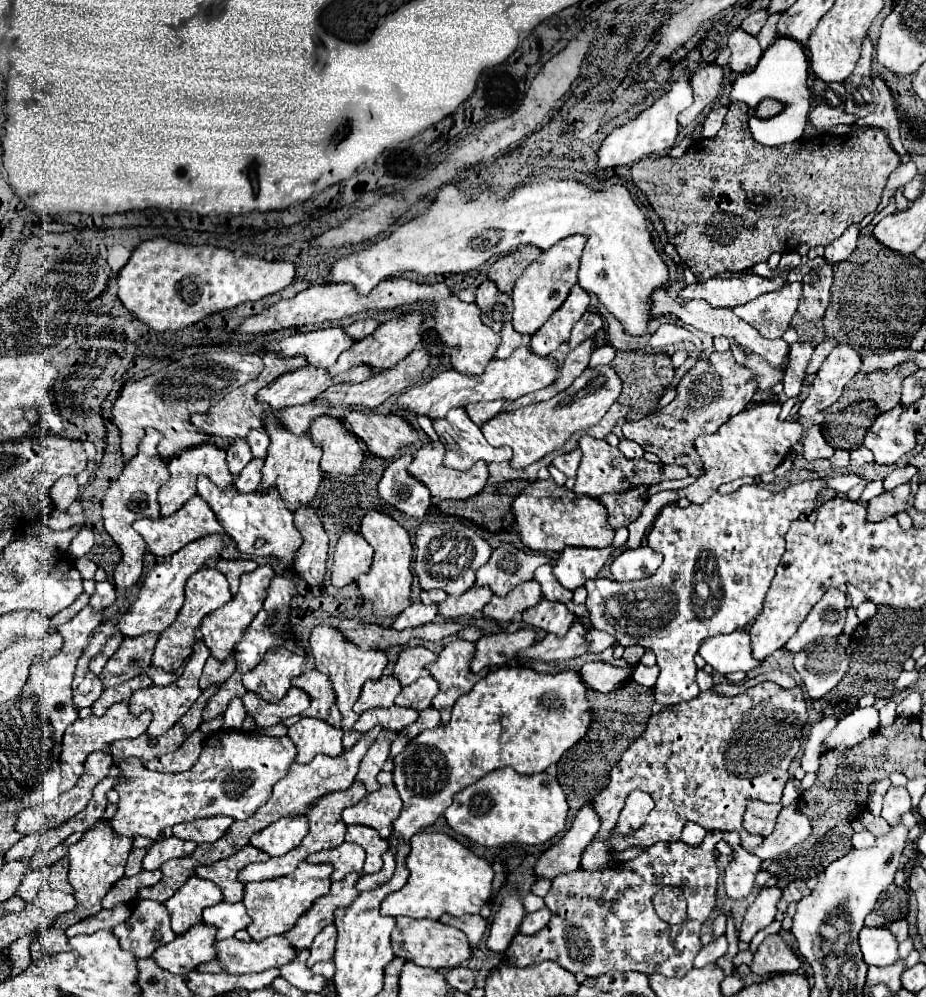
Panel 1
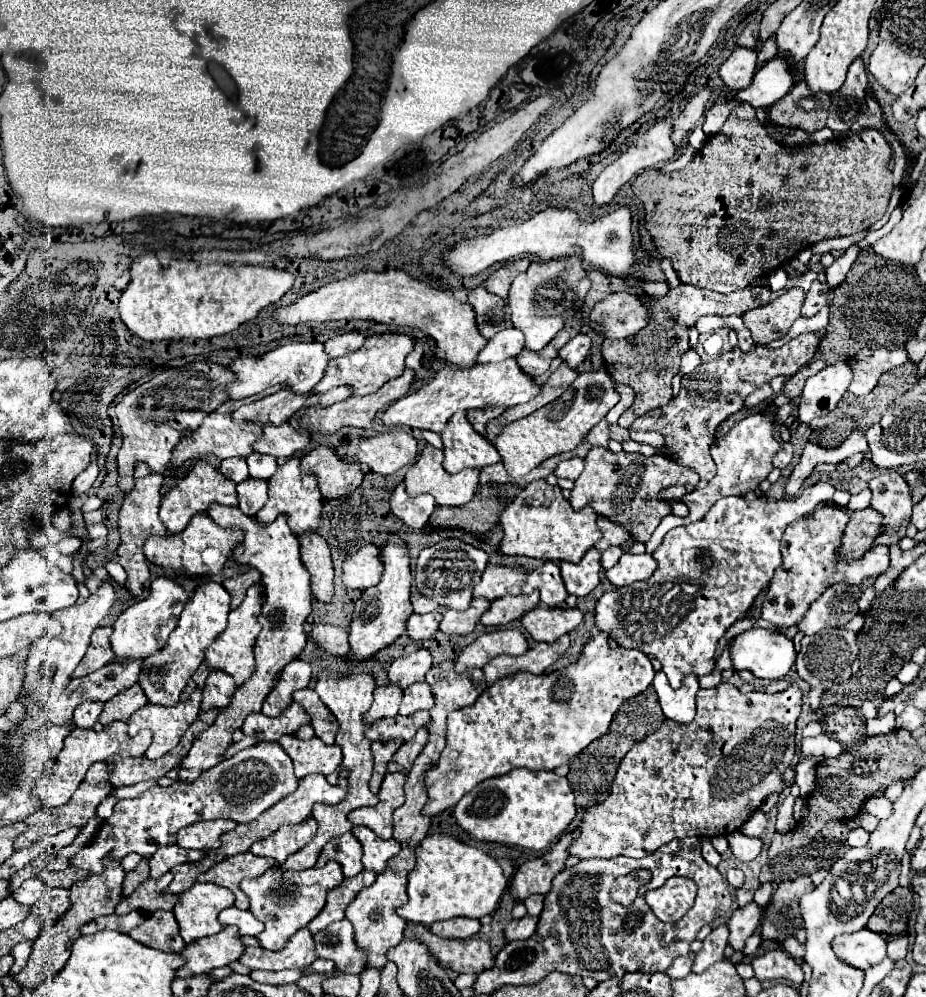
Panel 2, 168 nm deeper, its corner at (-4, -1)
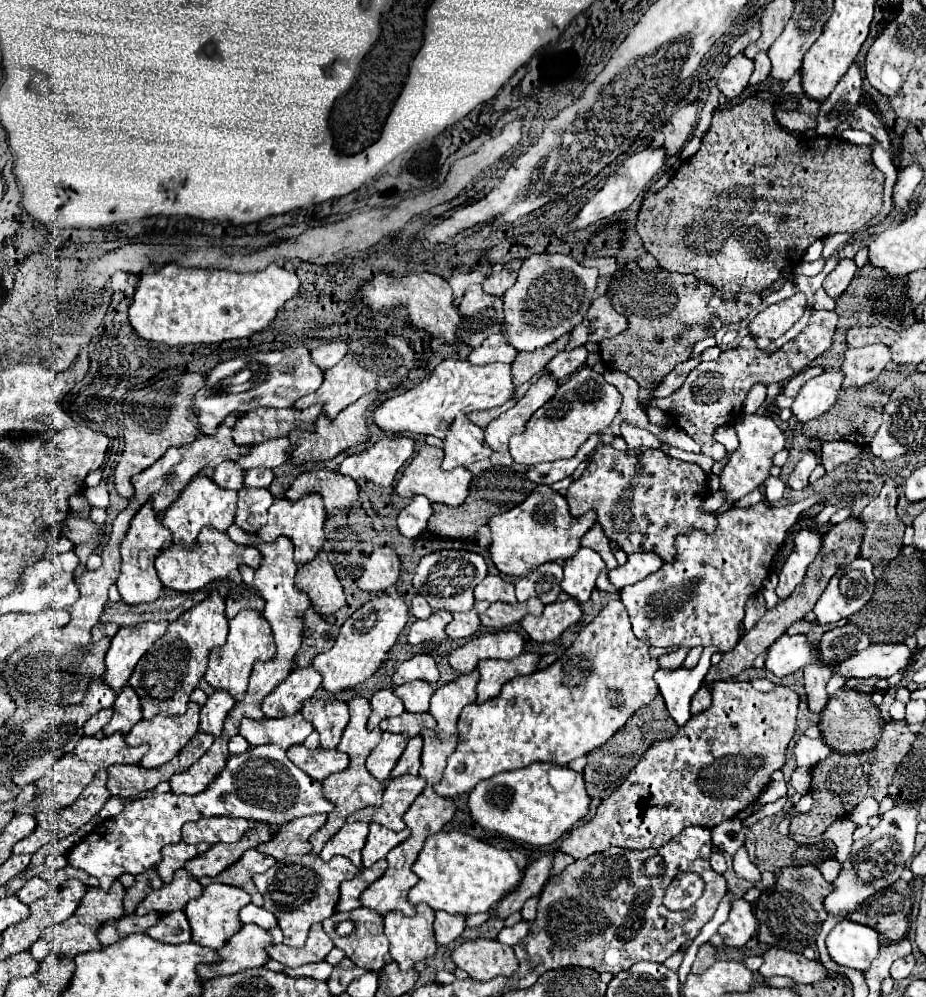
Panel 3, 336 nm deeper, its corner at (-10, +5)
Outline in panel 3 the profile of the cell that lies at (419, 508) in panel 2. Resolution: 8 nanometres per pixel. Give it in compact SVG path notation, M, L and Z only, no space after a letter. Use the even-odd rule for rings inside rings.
M423 496L411 498L411 502L397 516L401 534L407 538L417 538L427 528L427 520L431 518L431 514L433 514L433 508L427 498Z

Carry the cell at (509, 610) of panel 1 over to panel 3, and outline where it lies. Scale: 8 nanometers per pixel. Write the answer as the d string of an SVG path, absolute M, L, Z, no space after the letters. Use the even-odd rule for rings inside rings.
M529 598L527 602L517 602L517 604L507 604L507 602L493 602L487 612L481 614L481 624L487 628L507 628L513 622L519 622L525 614L541 614L543 612L543 602L537 598Z

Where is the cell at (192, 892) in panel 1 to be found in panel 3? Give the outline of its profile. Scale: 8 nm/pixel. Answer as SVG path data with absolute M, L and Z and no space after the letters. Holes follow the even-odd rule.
M227 884L205 886L203 894L199 898L193 898L185 906L185 914L187 914L187 920L193 930L193 942L197 942L205 948L213 948L213 950L221 948L241 928L239 910L249 902L251 902L251 896L241 888L233 888Z

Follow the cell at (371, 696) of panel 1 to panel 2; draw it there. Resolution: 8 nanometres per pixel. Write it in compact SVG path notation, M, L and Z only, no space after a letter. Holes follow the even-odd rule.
M381 686L381 688L375 688L373 696L375 696L373 706L363 716L365 724L373 724L375 720L397 716L401 696L403 696L401 688L397 688L397 686Z

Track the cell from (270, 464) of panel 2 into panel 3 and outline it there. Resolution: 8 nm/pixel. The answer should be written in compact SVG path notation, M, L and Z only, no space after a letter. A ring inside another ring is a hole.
M251 468L247 470L247 476L245 476L245 486L269 486L273 482L273 470L265 468Z

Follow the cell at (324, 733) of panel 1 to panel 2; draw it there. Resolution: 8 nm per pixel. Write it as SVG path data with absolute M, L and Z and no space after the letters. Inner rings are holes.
M283 736L279 740L281 748L287 752L287 756L293 760L295 776L305 778L309 774L331 774L341 766L341 748L335 744L327 746L321 744L321 740L299 740L297 736Z

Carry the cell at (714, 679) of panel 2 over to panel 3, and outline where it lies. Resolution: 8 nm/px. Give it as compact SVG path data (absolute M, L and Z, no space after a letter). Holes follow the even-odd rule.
M703 682L701 688L695 694L691 701L691 715L694 716L697 712L703 712L711 705L711 695L709 691L709 684Z

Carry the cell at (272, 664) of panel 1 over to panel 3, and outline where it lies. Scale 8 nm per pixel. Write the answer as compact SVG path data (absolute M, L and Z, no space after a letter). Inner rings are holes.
M295 668L291 674L263 700L263 714L269 718L281 718L301 710L303 700L311 698L321 684L321 674L313 668Z

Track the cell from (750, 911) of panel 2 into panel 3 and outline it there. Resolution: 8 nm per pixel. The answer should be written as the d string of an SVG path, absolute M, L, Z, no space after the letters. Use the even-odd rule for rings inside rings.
M735 900L725 924L719 926L719 934L723 936L727 946L743 948L747 940L753 938L757 930L757 918L753 914L753 906L747 900Z

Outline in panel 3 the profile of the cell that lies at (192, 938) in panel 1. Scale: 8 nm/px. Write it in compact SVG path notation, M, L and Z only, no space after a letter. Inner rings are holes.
M243 924L241 930L233 934L231 942L227 942L223 950L217 950L217 954L221 956L221 962L199 964L197 974L205 980L211 980L215 976L227 976L249 968L259 968L269 960L265 952L269 944L273 942L267 930L263 930L257 924Z

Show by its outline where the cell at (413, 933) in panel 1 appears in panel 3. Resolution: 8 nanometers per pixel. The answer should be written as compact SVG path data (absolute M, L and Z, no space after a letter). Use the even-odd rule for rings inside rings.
M477 938L459 944L453 950L451 960L475 980L491 980L501 974L511 976L517 970L513 948L489 938Z

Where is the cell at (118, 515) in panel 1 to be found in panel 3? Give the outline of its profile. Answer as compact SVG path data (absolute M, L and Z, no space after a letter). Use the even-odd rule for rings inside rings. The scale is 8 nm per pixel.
M145 502L143 508L135 514L127 536L121 542L121 558L123 558L123 566L121 566L121 576L117 580L117 588L119 594L123 598L123 602L127 604L141 604L141 602L153 602L159 598L161 592L161 582L159 576L155 572L153 560L157 556L159 550L171 546L171 530L167 530L157 512L153 510L151 502Z

